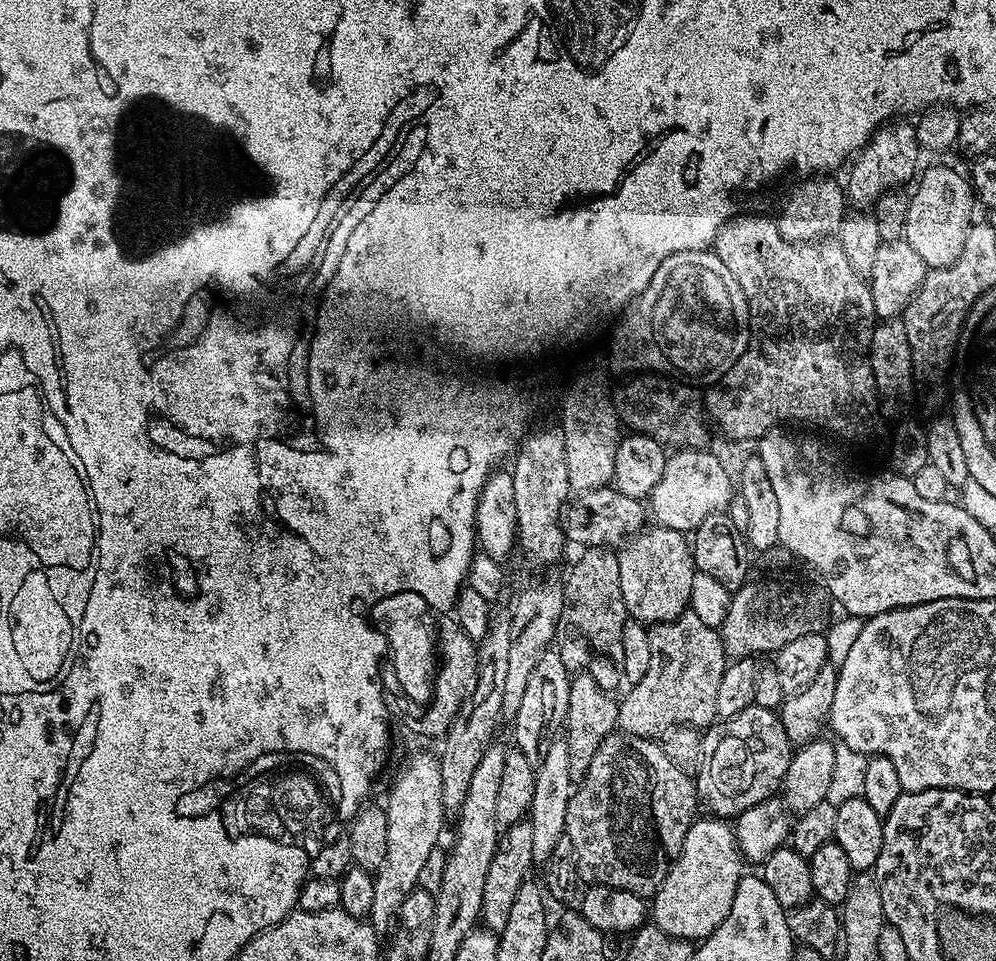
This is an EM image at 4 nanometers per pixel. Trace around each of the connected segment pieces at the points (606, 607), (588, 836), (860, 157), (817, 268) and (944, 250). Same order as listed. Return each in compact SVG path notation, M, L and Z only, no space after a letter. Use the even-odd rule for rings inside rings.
M608 546L585 547L580 553L582 554L577 558L576 565L569 570L564 580L564 609L558 618L554 648L569 670L583 670L604 688L612 690L622 680L622 626L630 618L626 602L622 602L622 582L618 578L620 557Z
M617 730L611 732L604 739L602 746L598 746L598 754L594 754L594 758L590 758L590 766L586 770L586 774L575 785L570 798L570 806L566 806L564 835L568 836L570 843L574 845L574 854L578 858L578 874L585 885L605 884L606 886L614 886L618 890L626 890L635 896L651 898L662 886L666 874L672 868L672 863L678 858L678 854L682 850L682 842L686 838L686 830L690 830L690 826L693 820L697 819L697 816L698 801L693 777L685 769L674 766L674 762L670 762L670 758L666 758L663 747L655 739L646 736L633 736L630 732Z
M900 122L881 124L851 161L847 169L849 172L848 180L846 179L846 200L853 209L871 209L882 198L882 194L886 194L892 188L903 189L904 183L912 175L915 177L921 167L922 149L916 137L915 127L911 123L896 123Z
M737 214L727 220L720 233L717 234L714 251L718 258L722 258L726 270L734 274L734 282L742 286L742 294L748 303L748 330L752 345L744 351L742 358L738 358L738 362L734 362L734 366L730 366L730 370L726 370L722 379L717 380L707 389L708 396L706 392L703 401L709 421L715 427L717 424L732 440L759 441L760 437L766 435L771 428L787 425L789 423L787 420L793 420L796 423L793 425L796 426L813 424L816 428L825 428L826 431L833 432L834 435L841 436L844 440L853 440L856 444L876 444L883 436L885 439L886 428L884 432L884 424L880 421L880 408L876 405L878 393L872 373L872 363L868 357L868 351L872 345L872 330L878 323L874 310L874 298L870 294L868 280L858 275L854 266L850 266L850 261L846 258L839 239L825 238L819 242L793 242L780 233L780 225L773 217L771 220L768 216Z
M926 168L923 169L924 177L923 172L919 177L916 193L913 191L908 201L903 239L914 246L929 269L945 268L956 261L958 254L962 254L962 246L966 246L966 234L974 223L974 193L971 183L965 177L963 180L954 169Z

